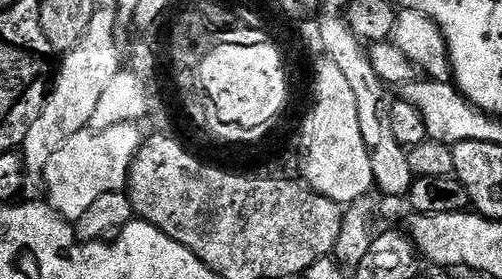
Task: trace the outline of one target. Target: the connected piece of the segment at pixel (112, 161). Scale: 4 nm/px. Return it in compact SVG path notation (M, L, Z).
M122 124L97 132L84 130L73 134L73 138L69 138L53 158L49 158L49 166L45 166L43 175L45 200L62 220L79 220L81 214L97 202L97 198L126 189L131 163L145 139L139 130L134 124Z

